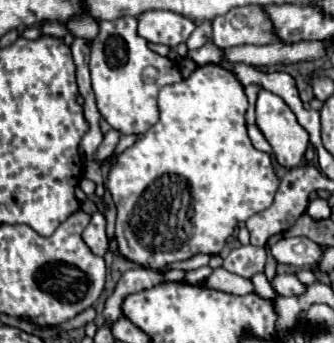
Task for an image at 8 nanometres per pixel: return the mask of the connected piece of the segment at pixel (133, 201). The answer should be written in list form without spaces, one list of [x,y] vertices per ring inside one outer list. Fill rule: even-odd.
[[[221,65],[197,67],[187,79],[165,85],[159,91],[159,121],[147,133],[141,133],[129,149],[111,157],[111,169],[105,181],[117,207],[115,239],[125,259],[141,267],[161,269],[167,263],[189,259],[195,253],[217,255],[239,221],[249,219],[273,203],[279,177],[271,157],[257,151],[247,137],[247,105],[243,85]]]

